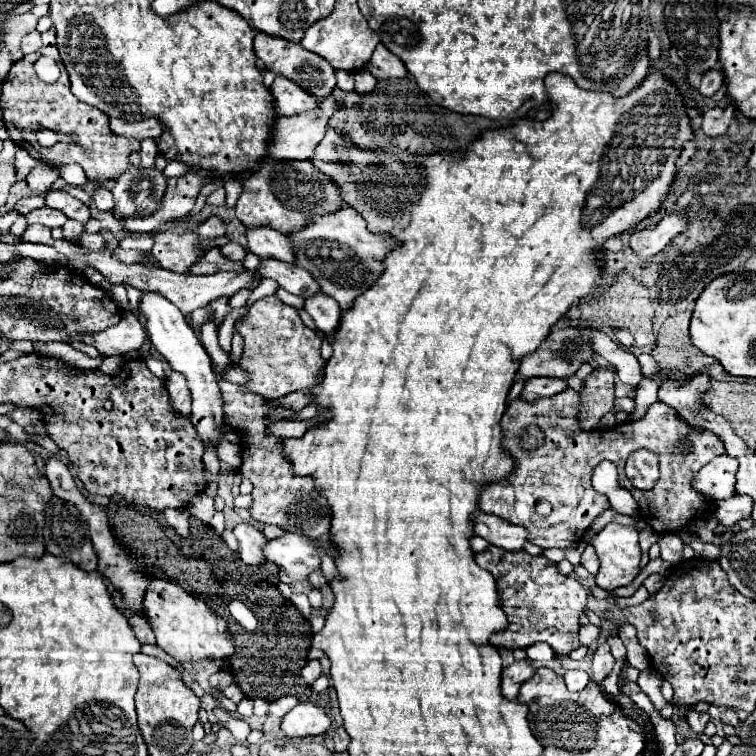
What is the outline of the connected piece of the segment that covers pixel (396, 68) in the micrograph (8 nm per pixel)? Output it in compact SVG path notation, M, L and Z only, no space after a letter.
M381 43L377 45L371 61L367 63L367 69L377 79L405 79L405 77L409 77L403 61L397 55L393 55L391 51L387 51L387 47Z

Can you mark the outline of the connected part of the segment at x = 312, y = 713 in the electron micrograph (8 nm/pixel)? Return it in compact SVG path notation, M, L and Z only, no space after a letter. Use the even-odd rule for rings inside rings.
M299 703L295 705L281 723L281 731L285 737L307 737L307 735L323 735L331 727L331 719L327 713L315 703Z

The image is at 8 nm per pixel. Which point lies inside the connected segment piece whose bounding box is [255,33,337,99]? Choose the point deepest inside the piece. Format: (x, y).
(308, 70)

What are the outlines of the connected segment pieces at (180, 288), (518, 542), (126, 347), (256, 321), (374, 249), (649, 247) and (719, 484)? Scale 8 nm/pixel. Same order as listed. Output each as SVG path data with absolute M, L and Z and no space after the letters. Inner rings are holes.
M105 251L105 253L83 253L79 257L79 273L83 273L85 267L93 267L97 271L101 271L105 275L105 279L111 285L130 285L140 291L156 291L165 295L165 299L169 299L173 305L177 305L181 309L183 315L189 315L191 311L195 311L197 307L205 307L209 305L213 299L219 297L233 297L237 291L241 289L251 289L257 287L263 279L263 275L259 271L217 271L213 275L179 275L167 269L155 269L155 267L145 267L140 264L126 265L115 257L115 253Z
M475 509L471 515L471 521L473 521L475 535L483 537L487 543L497 545L501 549L521 551L523 543L527 541L527 531L523 527L517 527L497 515L489 515Z
M125 315L119 325L107 327L97 335L77 335L77 341L85 345L93 345L101 355L125 355L129 351L141 349L145 341L143 325L135 315Z
M275 295L257 301L249 309L247 317L243 317L235 327L245 341L239 367L249 373L249 383L245 387L253 393L267 399L279 399L293 391L315 387L319 383L317 379L325 375L327 361L321 357L321 339L305 327L297 309L281 303Z
M343 207L323 217L313 217L303 231L289 235L289 239L297 251L297 265L307 269L321 285L321 291L325 295L331 295L343 311L353 305L353 299L357 299L357 295L373 287L377 275L385 271L385 255L391 249L399 247L397 239L393 239L391 235L369 233L365 219L351 207Z
M681 213L665 215L653 229L643 229L631 235L631 249L639 257L653 257L667 247L667 243L687 231L687 217Z
M721 455L713 459L713 463L707 463L705 467L701 467L701 471L697 471L697 477L693 477L693 489L701 491L705 499L729 499L735 493L737 467L737 459Z

